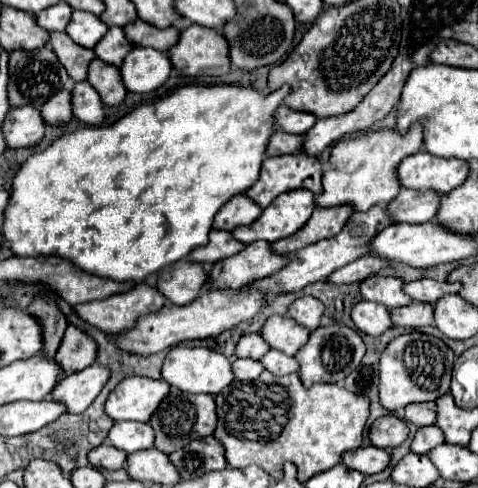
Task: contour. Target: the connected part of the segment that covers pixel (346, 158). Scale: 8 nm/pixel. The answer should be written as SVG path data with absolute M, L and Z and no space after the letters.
M414 124L410 132L400 134L396 128L370 128L370 132L358 132L358 136L348 136L340 140L330 152L330 170L322 176L324 192L316 198L318 206L338 206L350 204L358 212L366 212L372 206L386 206L400 192L398 184L398 164L422 150L422 124Z

